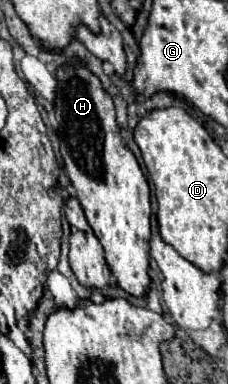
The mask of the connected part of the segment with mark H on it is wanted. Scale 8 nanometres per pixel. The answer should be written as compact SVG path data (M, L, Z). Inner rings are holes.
M78 57L70 59L66 65L58 67L56 71L56 101L54 101L54 115L58 121L56 135L60 139L60 153L64 159L64 169L70 179L70 183L76 187L78 201L86 213L86 219L90 227L94 229L98 241L104 247L106 263L110 271L116 275L118 285L134 295L140 297L148 291L150 277L148 277L148 241L150 241L150 187L146 181L146 175L142 173L134 153L122 143L120 129L116 123L116 111L112 97L102 89L102 83L98 77L78 61Z

